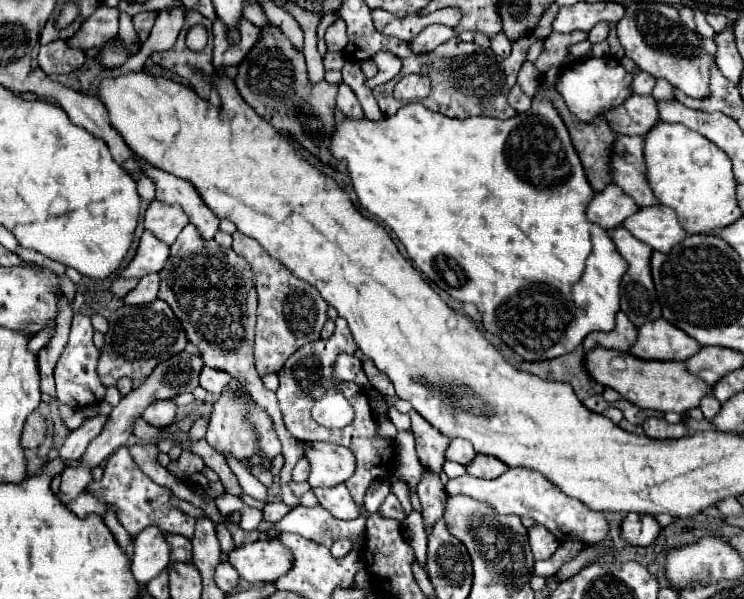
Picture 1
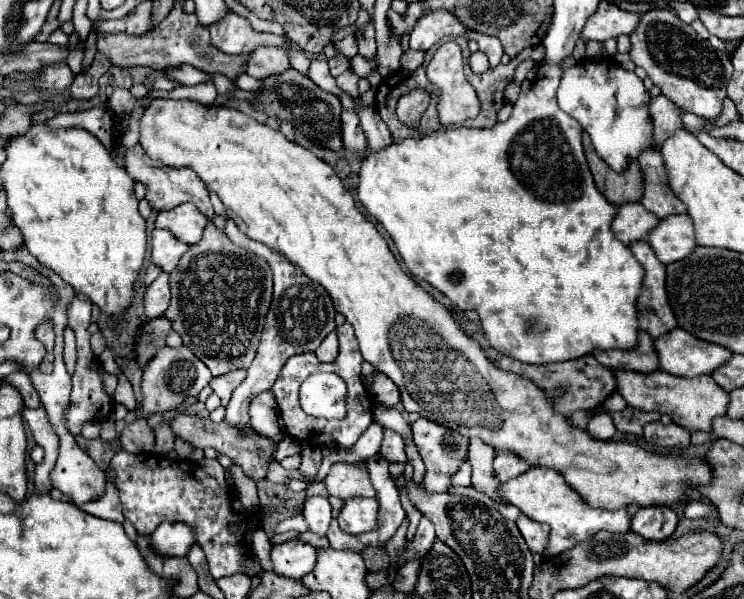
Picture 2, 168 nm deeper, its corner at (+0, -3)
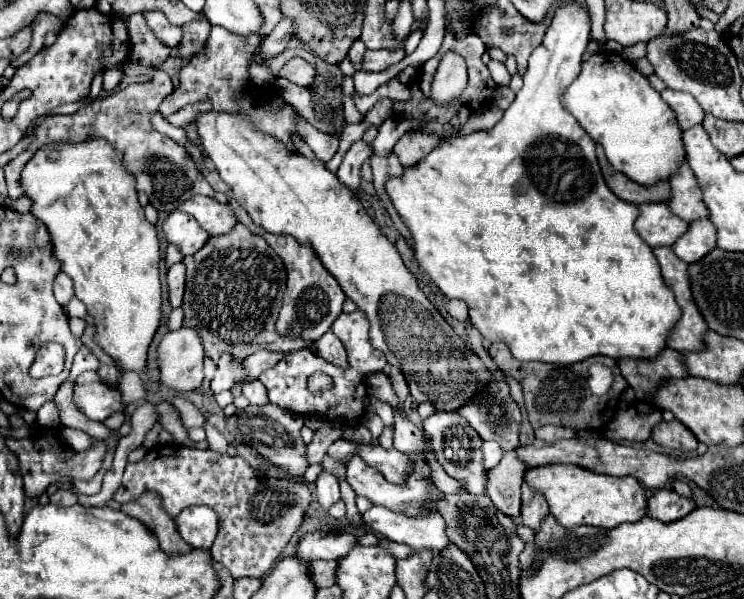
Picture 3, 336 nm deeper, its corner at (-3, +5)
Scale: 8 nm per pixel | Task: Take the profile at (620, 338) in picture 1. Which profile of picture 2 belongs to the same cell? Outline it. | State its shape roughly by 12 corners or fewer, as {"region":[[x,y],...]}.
{"region":[[641,331],[633,351],[595,351],[613,371],[653,373],[659,357],[653,339]]}

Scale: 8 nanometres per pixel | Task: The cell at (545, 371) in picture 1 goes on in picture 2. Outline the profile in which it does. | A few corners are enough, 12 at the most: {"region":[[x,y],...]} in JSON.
{"region":[[593,355],[525,365],[495,365],[533,381],[571,417],[595,411],[617,389],[615,373]]}

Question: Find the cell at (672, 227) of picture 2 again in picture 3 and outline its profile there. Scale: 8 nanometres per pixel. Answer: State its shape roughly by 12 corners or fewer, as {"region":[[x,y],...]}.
{"region":[[696,219],[672,251],[686,263],[716,247],[710,219]]}

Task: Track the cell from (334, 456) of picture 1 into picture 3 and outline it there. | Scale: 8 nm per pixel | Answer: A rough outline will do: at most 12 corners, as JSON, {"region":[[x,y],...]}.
{"region":[[360,457],[346,465],[356,495],[416,515],[440,491],[424,461],[404,485],[392,485]]}

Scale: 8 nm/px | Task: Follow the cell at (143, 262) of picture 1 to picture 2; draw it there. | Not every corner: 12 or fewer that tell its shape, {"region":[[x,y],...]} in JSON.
{"region":[[153,231],[153,263],[167,273],[189,249],[171,231]]}

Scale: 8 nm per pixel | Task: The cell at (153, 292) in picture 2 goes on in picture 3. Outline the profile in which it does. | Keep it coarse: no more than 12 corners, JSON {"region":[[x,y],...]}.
{"region":[[176,263],[166,273],[168,299],[180,307],[184,295],[184,263]]}

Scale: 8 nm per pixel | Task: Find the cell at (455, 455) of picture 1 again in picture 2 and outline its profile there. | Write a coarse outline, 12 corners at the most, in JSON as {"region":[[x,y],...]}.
{"region":[[471,439],[467,463],[473,467],[473,487],[489,499],[507,505],[497,495],[493,447]]}

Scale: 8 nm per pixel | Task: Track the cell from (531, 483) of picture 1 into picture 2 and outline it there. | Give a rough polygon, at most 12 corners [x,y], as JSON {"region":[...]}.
{"region":[[551,467],[505,481],[501,495],[549,523],[543,557],[599,531],[627,533],[631,517],[593,509]]}

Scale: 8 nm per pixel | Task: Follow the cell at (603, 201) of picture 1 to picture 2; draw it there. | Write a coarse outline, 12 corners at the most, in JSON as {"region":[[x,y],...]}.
{"region":[[641,203],[617,207],[613,233],[619,241],[647,239],[659,217]]}

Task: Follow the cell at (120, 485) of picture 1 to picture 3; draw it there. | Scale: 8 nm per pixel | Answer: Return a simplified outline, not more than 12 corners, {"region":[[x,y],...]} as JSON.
{"region":[[182,445],[128,463],[118,503],[144,491],[176,517],[218,515],[212,559],[262,579],[310,505],[294,479]]}

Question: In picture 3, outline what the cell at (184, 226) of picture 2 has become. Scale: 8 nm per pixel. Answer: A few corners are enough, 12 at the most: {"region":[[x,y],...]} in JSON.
{"region":[[204,195],[178,211],[192,215],[210,235],[228,233],[236,217],[228,205]]}

